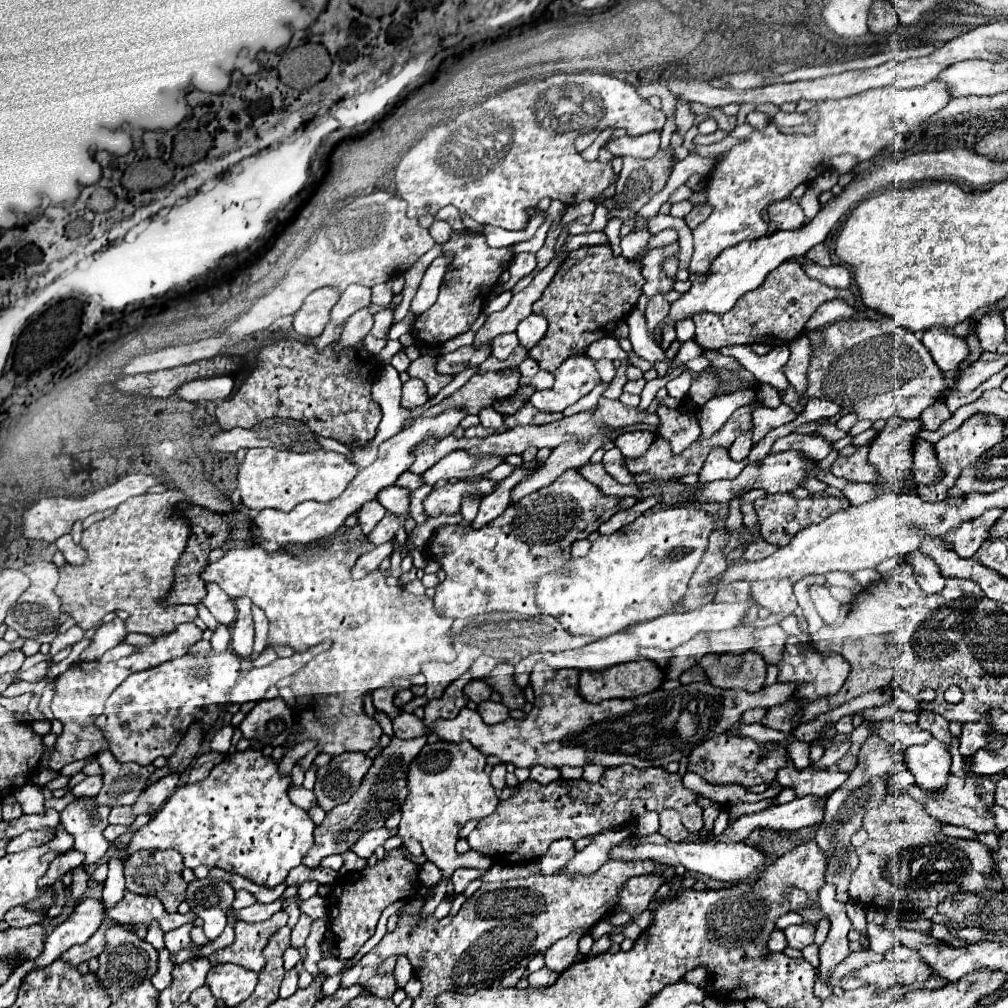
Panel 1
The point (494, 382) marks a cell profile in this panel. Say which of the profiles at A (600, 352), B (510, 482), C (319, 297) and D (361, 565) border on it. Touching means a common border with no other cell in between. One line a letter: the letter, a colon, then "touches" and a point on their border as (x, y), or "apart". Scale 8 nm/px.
A: apart
B: apart
C: apart
D: apart

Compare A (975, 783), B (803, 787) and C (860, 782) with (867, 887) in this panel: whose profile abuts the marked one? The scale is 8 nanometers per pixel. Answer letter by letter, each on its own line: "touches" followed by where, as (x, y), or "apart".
A: touches (926, 809)
B: apart
C: touches (854, 870)

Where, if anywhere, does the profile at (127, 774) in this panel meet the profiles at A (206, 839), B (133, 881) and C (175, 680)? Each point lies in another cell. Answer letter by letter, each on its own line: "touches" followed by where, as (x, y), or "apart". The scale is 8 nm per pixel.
A: apart
B: apart
C: touches (126, 762)

